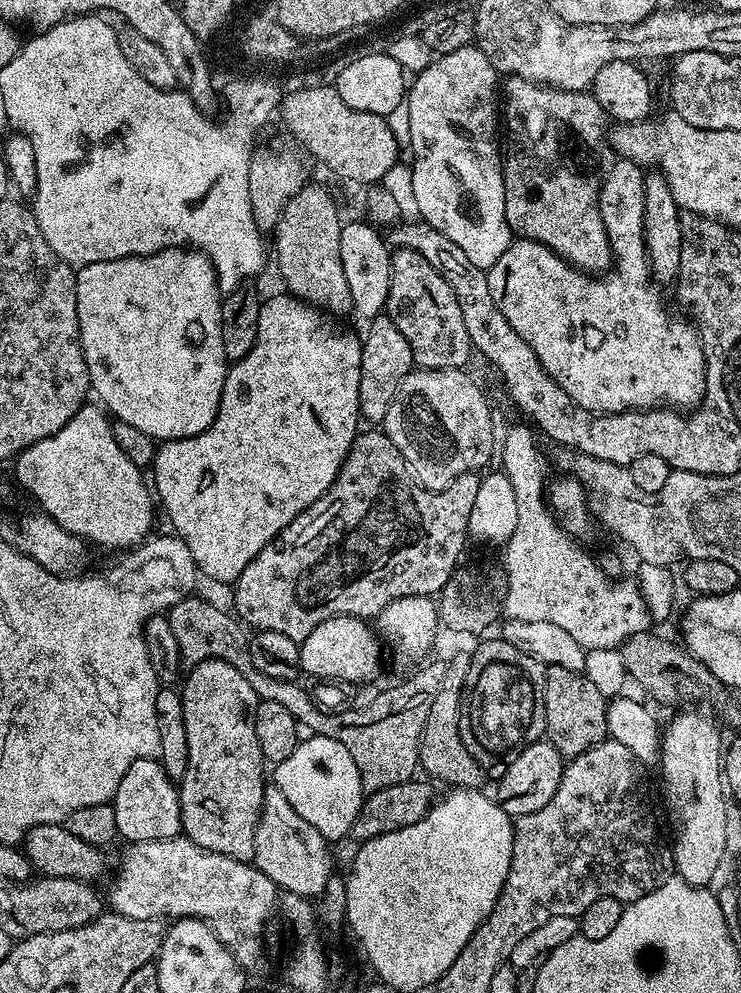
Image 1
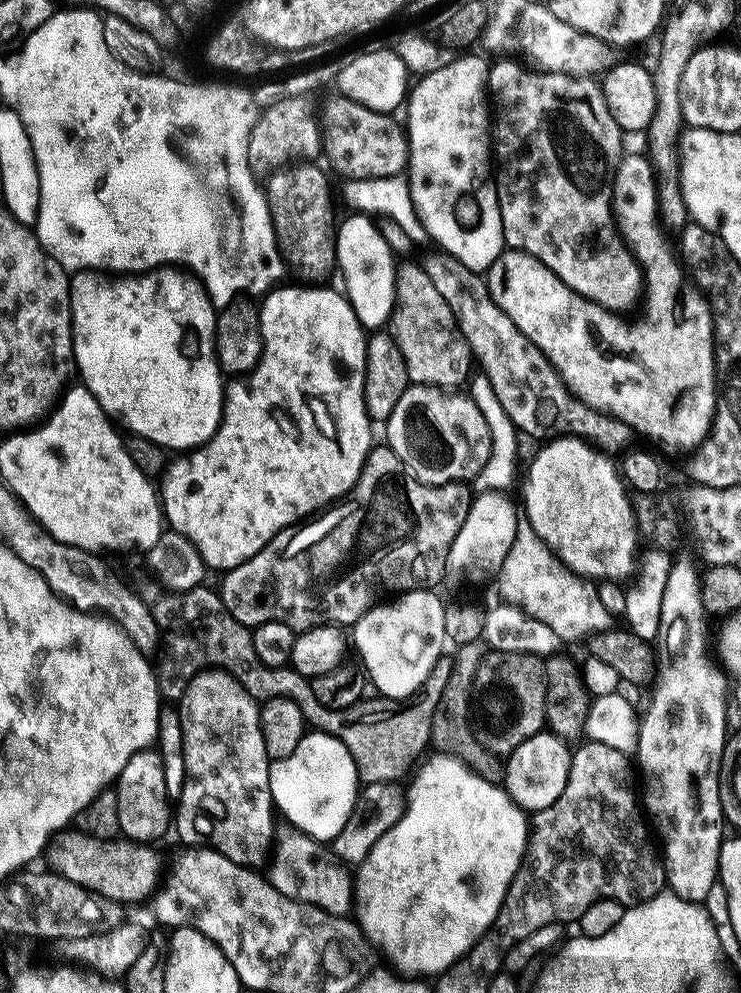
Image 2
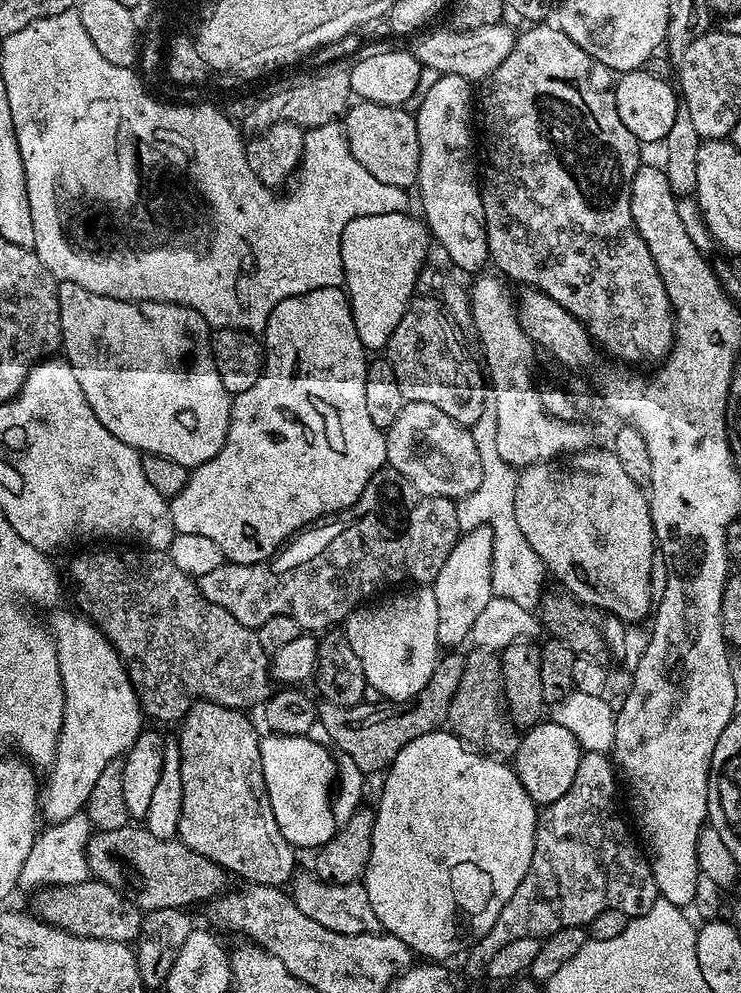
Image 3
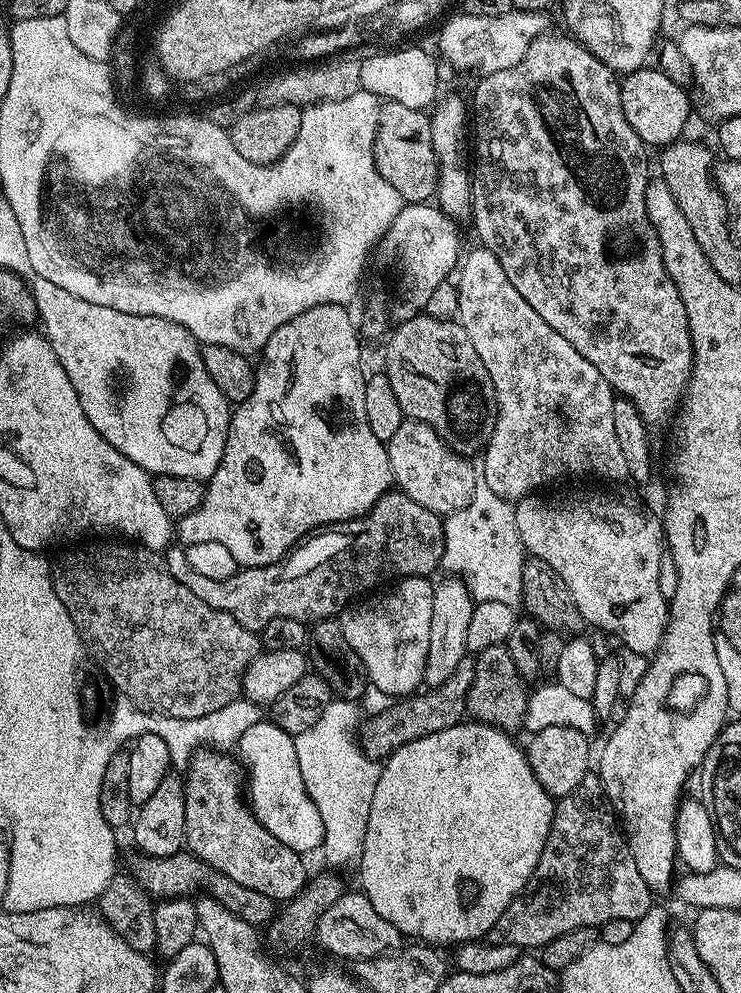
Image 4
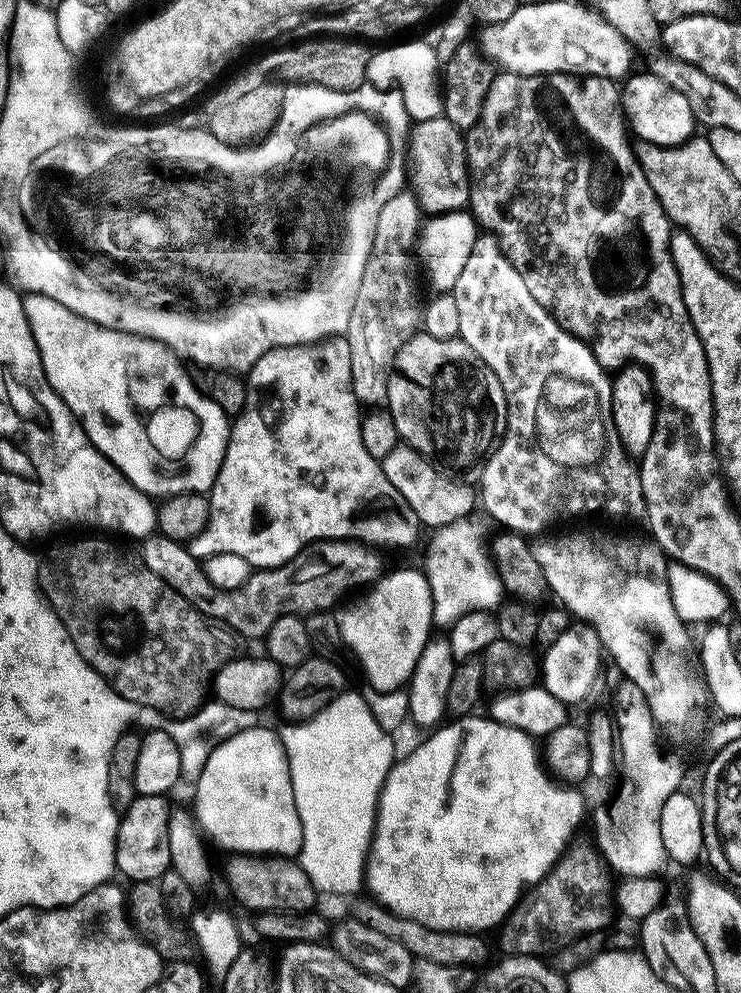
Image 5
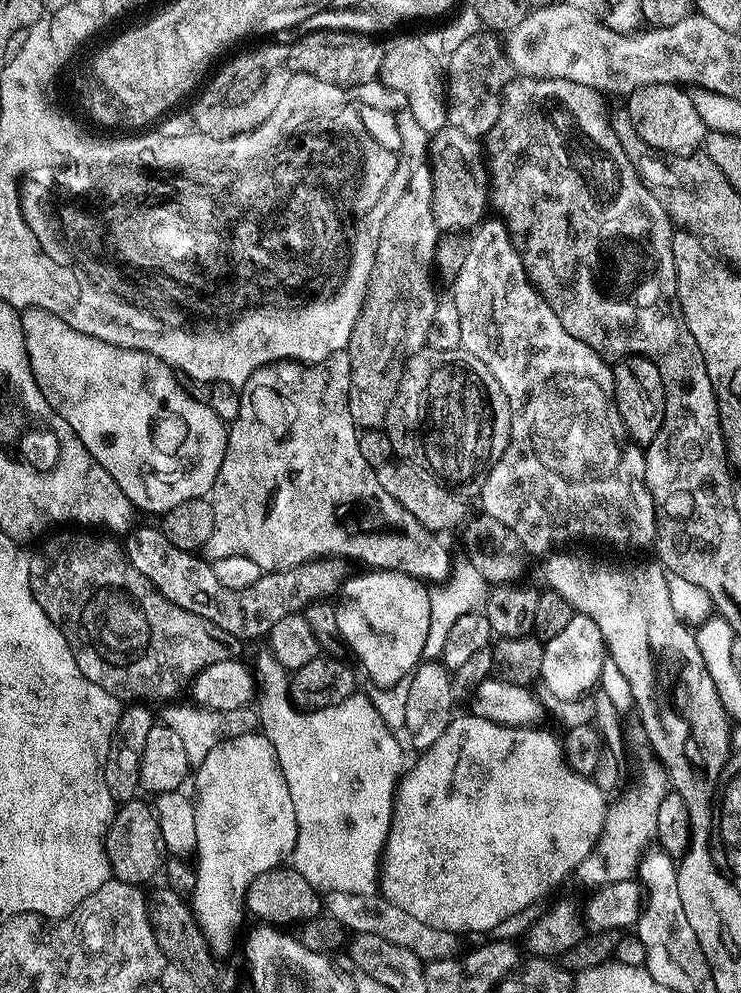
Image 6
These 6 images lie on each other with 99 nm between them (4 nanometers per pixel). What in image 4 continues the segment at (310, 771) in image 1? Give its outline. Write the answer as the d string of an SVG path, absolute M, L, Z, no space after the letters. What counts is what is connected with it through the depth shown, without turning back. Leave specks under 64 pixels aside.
M261 722L240 736L239 748L239 759L246 769L246 792L250 797L250 808L258 823L274 834L278 842L290 846L295 852L309 854L315 848L317 851L324 842L324 827L312 799L304 789L302 772L298 770L295 739L277 724Z

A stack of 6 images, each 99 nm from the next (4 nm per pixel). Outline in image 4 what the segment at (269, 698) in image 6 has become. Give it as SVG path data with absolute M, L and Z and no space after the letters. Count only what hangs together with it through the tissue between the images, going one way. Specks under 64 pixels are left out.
M337 699L334 712L335 708L336 724L315 724L294 739L304 789L312 799L324 827L322 853L332 864L348 864L360 855L380 768L377 761L372 760L360 748L357 705Z

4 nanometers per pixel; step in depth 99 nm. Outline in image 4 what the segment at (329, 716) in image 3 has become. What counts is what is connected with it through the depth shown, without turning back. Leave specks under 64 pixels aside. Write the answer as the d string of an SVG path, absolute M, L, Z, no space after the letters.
M471 655L464 656L462 662L458 662L454 674L450 674L450 678L446 678L440 688L428 688L421 696L412 694L407 698L397 699L389 709L369 715L365 724L363 721L358 728L360 748L372 760L380 762L404 744L461 723L468 710L468 694L470 686L474 684L475 665L476 661Z

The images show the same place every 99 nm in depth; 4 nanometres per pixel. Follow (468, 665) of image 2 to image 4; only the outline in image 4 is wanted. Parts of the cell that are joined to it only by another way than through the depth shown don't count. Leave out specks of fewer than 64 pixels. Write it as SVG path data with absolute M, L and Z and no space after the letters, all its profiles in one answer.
M504 644L486 646L486 650L475 653L474 684L468 694L467 715L473 721L488 724L502 732L516 734L524 723L524 710L528 705L529 689L510 658L510 650Z

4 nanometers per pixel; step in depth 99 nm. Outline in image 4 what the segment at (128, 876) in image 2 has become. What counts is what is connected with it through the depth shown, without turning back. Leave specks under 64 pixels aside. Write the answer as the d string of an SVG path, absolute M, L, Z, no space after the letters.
M181 850L173 856L146 856L137 855L137 860L132 864L131 879L135 880L149 897L191 897L193 894L210 894L226 910L230 910L235 916L240 916L245 922L253 926L267 926L278 915L277 905L266 894L258 894L256 890L250 890L246 886L238 886L232 878L226 878L226 874L215 872L212 867L199 860L187 850Z

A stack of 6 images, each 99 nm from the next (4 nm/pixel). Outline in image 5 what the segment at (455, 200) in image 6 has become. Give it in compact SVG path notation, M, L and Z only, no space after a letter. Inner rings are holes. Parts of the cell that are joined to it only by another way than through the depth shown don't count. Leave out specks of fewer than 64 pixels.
M440 123L435 125L437 126L436 140L432 140L430 133L420 129L423 127L416 126L412 132L413 140L408 144L408 180L412 183L410 188L416 197L416 203L428 214L439 214L445 211L447 204L444 203L448 200L448 182L452 187L460 189L460 192L465 191L470 182L465 139L458 135L457 129L451 124ZM444 144L449 144L448 150Z

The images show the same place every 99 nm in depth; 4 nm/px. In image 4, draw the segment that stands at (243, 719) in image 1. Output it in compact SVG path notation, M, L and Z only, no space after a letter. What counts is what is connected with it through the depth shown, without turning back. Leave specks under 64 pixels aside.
M200 750L188 763L184 780L187 851L205 860L215 872L238 882L238 886L266 894L273 902L293 900L310 879L310 872L304 869L305 857L278 842L258 823L242 795L241 761L231 760L227 754L224 750Z

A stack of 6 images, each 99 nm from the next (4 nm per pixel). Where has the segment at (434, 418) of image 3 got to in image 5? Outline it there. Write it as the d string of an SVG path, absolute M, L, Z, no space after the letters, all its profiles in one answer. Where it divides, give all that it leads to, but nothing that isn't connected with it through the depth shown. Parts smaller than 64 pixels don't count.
M401 442L396 445L390 454L386 454L383 460L384 473L386 478L390 478L390 486L406 498L410 510L420 519L421 525L429 529L445 528L450 522L462 520L473 515L472 507L477 507L478 492L475 487L463 484L460 480L451 480L444 472L439 472L431 464L429 457L425 453L412 448L411 445Z

